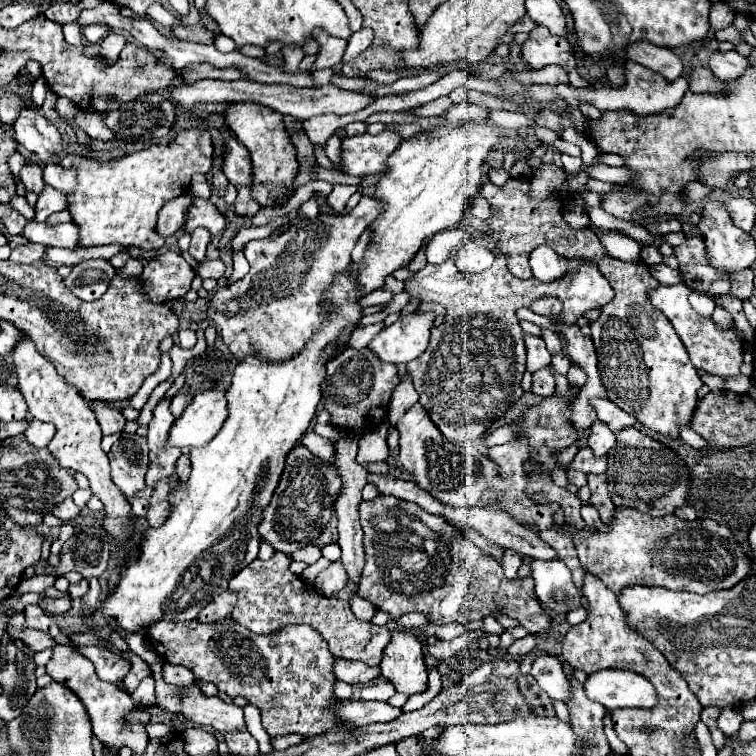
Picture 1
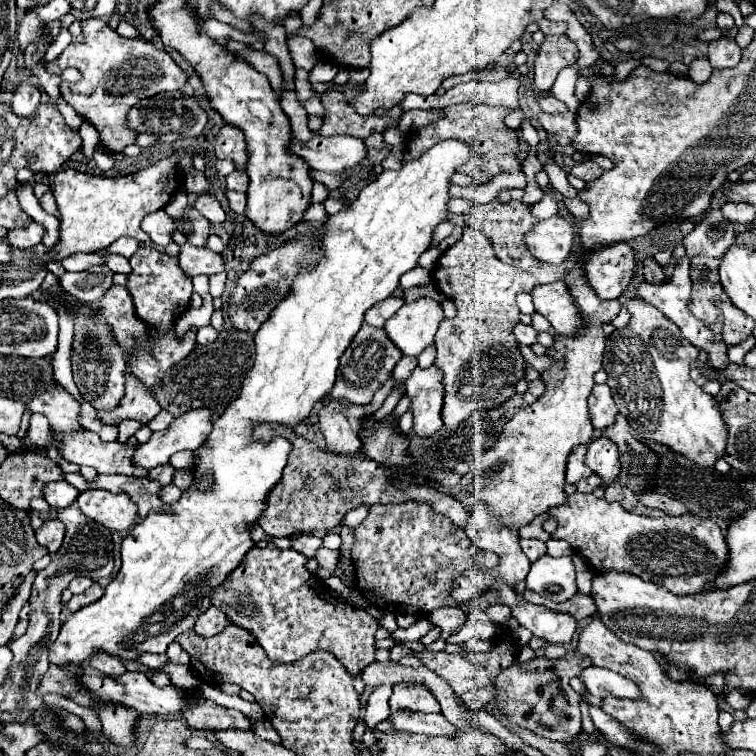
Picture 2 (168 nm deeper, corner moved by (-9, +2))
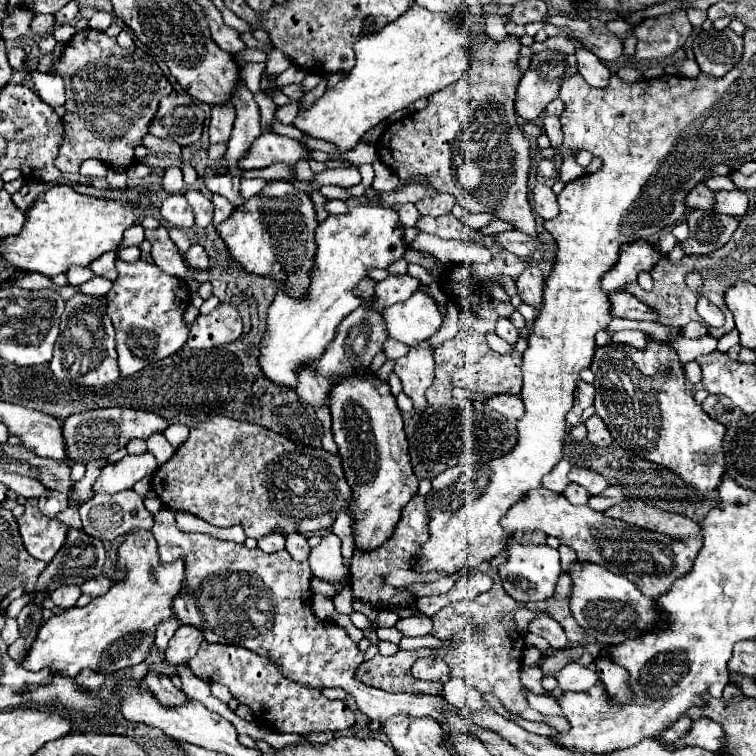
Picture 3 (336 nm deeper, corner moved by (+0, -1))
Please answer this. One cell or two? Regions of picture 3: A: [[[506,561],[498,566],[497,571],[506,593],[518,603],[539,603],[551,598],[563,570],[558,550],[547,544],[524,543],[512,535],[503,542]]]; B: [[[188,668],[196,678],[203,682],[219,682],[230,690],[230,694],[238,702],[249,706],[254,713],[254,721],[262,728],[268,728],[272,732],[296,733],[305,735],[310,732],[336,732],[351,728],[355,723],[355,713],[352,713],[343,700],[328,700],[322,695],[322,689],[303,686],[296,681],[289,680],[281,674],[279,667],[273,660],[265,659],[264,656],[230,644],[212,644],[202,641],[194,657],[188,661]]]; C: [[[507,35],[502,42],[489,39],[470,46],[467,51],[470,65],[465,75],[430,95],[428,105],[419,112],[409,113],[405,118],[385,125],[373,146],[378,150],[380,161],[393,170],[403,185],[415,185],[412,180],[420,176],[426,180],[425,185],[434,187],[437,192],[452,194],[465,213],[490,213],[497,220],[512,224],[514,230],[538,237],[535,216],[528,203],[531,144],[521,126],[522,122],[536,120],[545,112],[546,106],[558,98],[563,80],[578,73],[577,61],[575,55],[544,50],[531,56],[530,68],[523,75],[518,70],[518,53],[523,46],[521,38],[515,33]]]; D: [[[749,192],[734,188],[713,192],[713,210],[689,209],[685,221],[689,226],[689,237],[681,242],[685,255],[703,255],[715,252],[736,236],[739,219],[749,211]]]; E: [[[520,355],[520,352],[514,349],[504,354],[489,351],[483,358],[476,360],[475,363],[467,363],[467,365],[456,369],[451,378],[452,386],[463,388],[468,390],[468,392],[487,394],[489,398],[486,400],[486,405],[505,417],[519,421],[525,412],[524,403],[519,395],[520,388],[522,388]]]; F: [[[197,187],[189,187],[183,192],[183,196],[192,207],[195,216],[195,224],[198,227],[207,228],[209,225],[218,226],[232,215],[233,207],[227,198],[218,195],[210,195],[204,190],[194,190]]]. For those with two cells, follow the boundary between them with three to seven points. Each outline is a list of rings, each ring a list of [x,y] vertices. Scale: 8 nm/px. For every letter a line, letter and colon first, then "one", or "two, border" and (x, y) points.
A: one
B: one
C: two, border (523, 75), (519, 80), (514, 100), (515, 112), (522, 121)
D: two, border (713, 210), (733, 215), (738, 219)
E: two, border (519, 395), (500, 393), (489, 397)
F: two, border (210, 195), (214, 207), (212, 214), (213, 224)

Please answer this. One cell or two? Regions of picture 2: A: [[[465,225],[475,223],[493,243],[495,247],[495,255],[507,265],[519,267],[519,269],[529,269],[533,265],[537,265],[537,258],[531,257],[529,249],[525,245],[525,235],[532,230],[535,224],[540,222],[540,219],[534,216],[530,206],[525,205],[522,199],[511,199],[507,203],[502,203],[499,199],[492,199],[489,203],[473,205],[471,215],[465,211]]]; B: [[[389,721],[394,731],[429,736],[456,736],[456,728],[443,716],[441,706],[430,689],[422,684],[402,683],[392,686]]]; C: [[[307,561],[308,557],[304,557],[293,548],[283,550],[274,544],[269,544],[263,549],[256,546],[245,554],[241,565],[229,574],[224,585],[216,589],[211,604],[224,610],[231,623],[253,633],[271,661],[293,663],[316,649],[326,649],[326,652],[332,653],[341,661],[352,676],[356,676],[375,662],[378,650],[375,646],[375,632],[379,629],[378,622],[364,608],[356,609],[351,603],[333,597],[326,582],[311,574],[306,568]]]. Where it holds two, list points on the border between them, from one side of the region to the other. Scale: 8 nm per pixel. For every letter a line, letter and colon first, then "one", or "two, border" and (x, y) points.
A: one
B: two, border (392, 712), (407, 710), (439, 713)
C: one

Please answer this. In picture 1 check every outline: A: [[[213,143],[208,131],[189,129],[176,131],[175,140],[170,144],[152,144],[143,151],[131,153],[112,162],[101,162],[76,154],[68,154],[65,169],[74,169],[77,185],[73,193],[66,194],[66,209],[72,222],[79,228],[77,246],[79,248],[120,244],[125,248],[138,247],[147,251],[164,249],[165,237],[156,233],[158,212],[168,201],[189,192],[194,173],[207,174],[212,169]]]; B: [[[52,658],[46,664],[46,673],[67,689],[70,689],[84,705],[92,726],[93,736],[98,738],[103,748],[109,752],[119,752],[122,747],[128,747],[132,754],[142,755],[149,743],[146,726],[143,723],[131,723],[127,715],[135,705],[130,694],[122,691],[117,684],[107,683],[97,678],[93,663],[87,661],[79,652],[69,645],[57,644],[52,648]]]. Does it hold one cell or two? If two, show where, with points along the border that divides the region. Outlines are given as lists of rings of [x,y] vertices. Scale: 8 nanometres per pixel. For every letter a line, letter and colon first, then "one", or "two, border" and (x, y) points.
A: one
B: one

